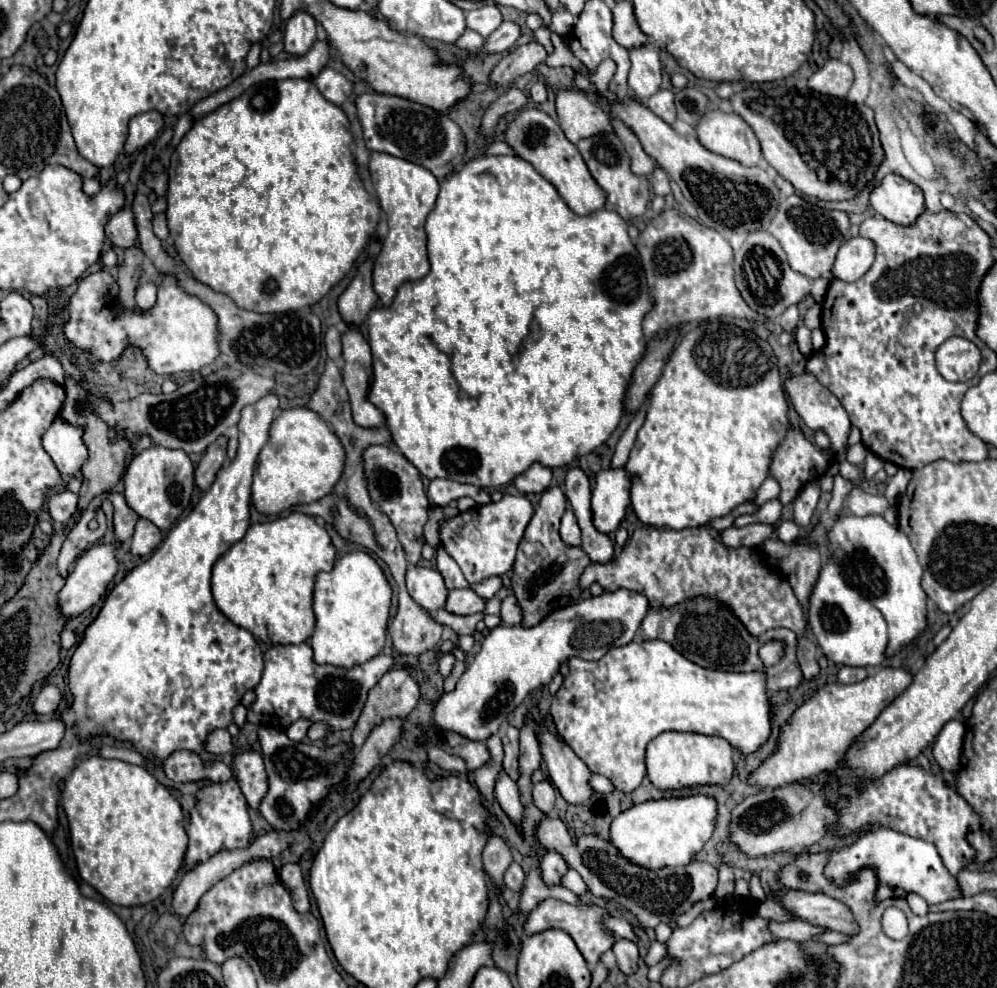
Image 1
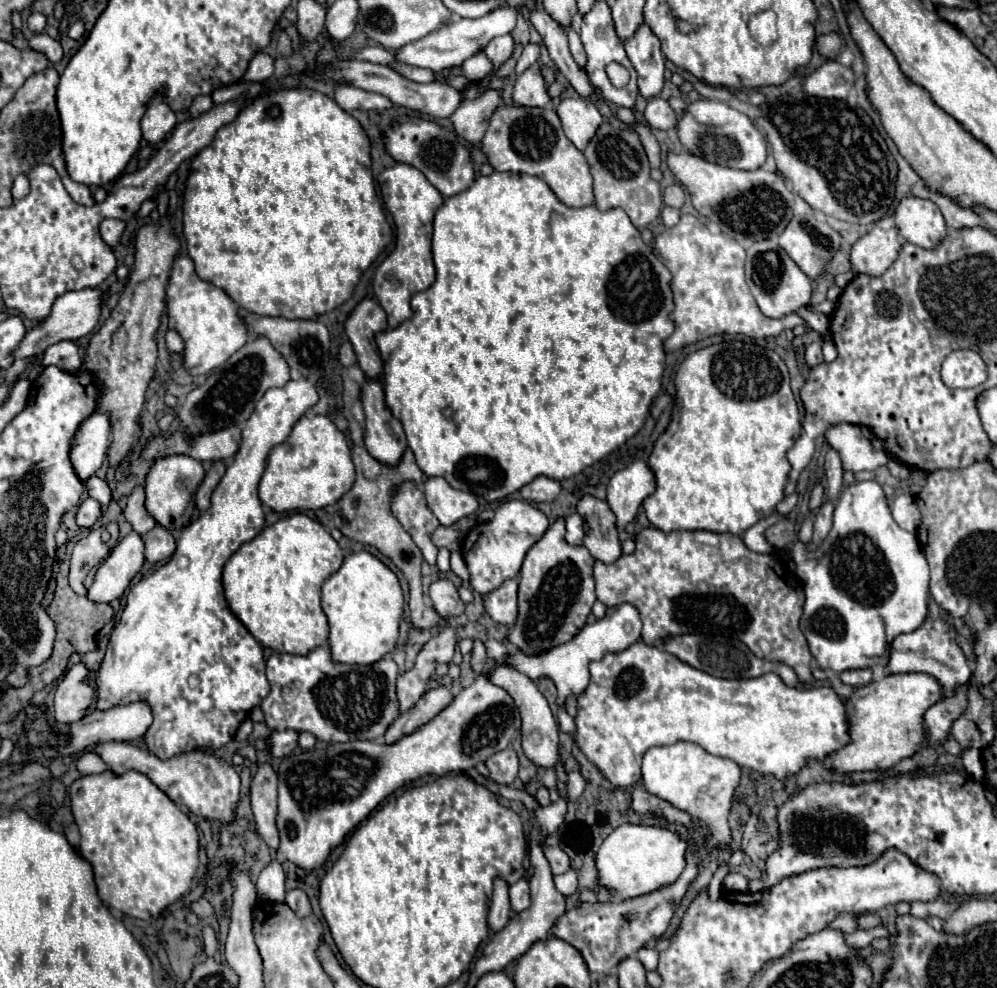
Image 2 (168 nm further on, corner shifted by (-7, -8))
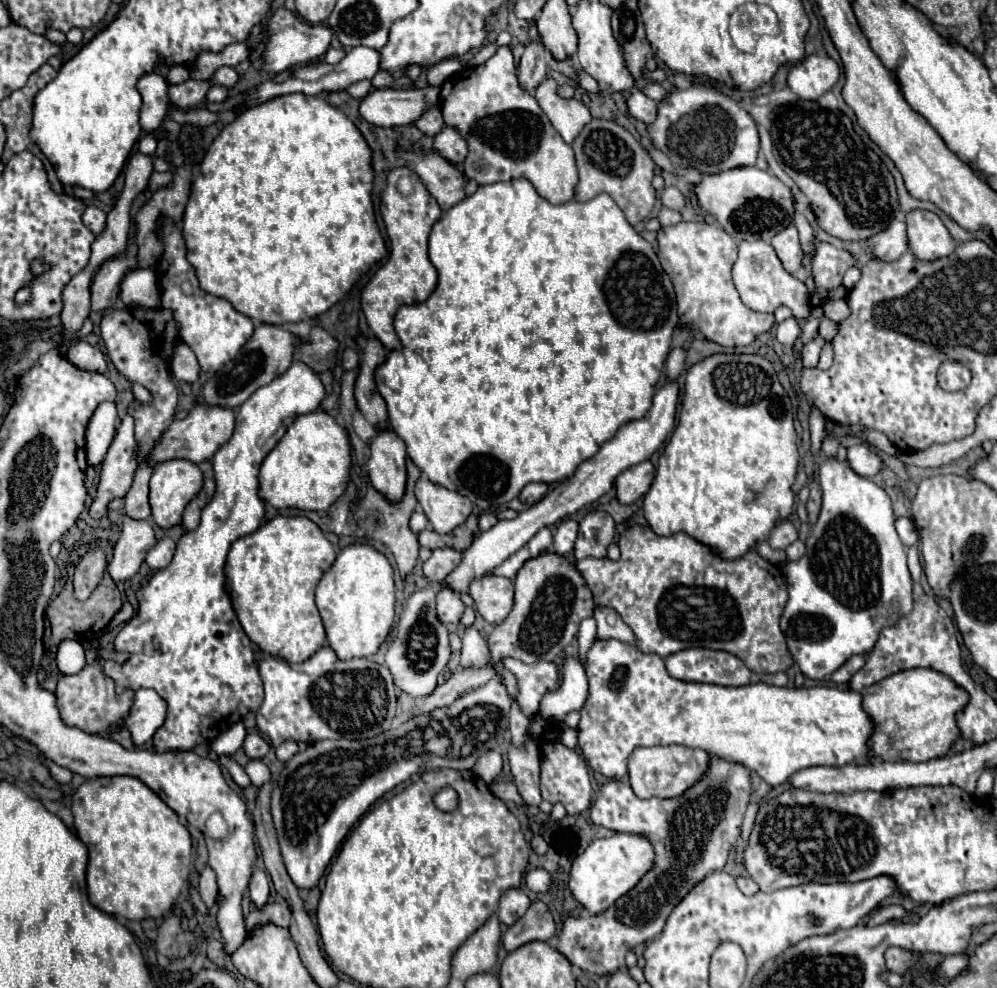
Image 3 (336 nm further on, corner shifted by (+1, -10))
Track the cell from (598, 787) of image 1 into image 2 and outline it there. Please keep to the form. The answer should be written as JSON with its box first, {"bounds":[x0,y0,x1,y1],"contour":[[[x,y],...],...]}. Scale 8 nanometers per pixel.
{"bounds":[568,770,586,800],"contour":[[[572,770],[572,772],[568,774],[568,798],[570,798],[570,800],[576,800],[576,798],[584,792],[584,788],[586,788],[584,776],[582,776],[578,770]]]}

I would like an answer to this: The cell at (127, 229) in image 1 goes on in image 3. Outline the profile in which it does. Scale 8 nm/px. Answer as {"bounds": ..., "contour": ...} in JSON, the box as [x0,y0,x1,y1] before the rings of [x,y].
{"bounds":[82,206,106,234],"contour":[[[88,206],[84,210],[84,214],[82,214],[82,220],[84,220],[84,226],[88,230],[98,234],[104,228],[104,224],[106,224],[106,214],[100,208],[96,208],[96,206]]]}

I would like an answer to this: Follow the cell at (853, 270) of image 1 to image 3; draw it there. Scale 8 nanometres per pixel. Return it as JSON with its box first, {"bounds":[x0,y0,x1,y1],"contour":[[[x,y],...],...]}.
{"bounds":[868,218,908,260],"contour":[[[902,218],[894,220],[884,232],[872,236],[868,240],[868,246],[874,252],[874,258],[880,260],[896,260],[908,250],[908,234],[906,234],[906,222]]]}

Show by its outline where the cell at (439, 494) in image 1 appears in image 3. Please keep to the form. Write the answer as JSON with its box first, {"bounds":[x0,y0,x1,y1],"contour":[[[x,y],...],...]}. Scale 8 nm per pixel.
{"bounds":[414,476,472,534],"contour":[[[424,476],[416,482],[414,492],[432,528],[440,534],[452,532],[472,514],[472,502],[468,502],[468,498],[446,490]]]}

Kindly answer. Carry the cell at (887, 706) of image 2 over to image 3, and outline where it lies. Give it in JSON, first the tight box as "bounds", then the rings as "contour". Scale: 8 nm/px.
{"bounds":[864,668,970,762],"contour":[[[914,668],[892,674],[878,684],[864,690],[864,710],[876,724],[870,738],[870,750],[874,756],[896,762],[926,762],[942,758],[960,738],[956,714],[964,710],[970,696],[952,678],[930,668]]]}

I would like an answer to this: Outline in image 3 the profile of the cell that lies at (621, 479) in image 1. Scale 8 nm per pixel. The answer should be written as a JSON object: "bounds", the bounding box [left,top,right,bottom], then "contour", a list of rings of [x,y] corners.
{"bounds":[616,460,656,504],"contour":[[[644,460],[636,466],[626,468],[618,478],[616,478],[616,494],[622,504],[632,504],[640,496],[644,496],[654,480],[656,468],[650,460]]]}

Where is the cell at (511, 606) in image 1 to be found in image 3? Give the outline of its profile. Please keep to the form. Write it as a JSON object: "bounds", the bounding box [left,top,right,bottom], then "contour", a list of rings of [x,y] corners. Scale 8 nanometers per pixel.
{"bounds":[468,574,514,624],"contour":[[[486,574],[470,584],[468,594],[474,598],[476,610],[490,624],[500,624],[512,610],[514,584],[504,576]]]}

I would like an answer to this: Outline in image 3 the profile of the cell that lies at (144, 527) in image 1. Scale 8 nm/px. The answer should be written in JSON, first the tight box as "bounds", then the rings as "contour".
{"bounds":[146,538,176,570],"contour":[[[162,538],[156,542],[154,548],[150,548],[146,556],[146,564],[152,570],[162,570],[164,566],[168,566],[168,562],[172,562],[174,552],[176,552],[176,542],[172,538]]]}

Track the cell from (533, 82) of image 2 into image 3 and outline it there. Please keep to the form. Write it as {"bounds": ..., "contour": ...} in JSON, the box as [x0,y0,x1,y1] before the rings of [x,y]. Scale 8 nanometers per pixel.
{"bounds":[518,40,546,94],"contour":[[[530,40],[530,42],[526,44],[524,56],[522,56],[520,66],[518,66],[520,84],[522,84],[530,94],[534,94],[536,86],[544,80],[544,76],[546,76],[544,46],[542,46],[538,40]]]}

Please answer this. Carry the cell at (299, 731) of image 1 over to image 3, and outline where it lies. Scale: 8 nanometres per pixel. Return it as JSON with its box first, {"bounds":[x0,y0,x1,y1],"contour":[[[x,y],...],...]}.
{"bounds":[242,732,268,760],"contour":[[[256,732],[246,734],[246,740],[244,740],[244,746],[242,748],[244,748],[244,752],[246,752],[246,756],[250,760],[264,758],[268,754],[268,742],[260,734],[256,734]]]}

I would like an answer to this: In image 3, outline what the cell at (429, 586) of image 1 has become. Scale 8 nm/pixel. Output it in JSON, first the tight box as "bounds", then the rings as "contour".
{"bounds":[436,588,466,624],"contour":[[[444,588],[438,594],[436,602],[438,602],[438,616],[444,624],[458,624],[460,622],[462,614],[464,614],[464,608],[466,608],[464,602],[460,600],[460,594]]]}

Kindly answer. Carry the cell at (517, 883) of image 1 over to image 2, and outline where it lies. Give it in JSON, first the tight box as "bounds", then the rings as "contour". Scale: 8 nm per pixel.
{"bounds":[510,878,530,912],"contour":[[[522,878],[510,886],[510,904],[512,904],[514,912],[522,912],[530,906],[530,888],[528,888],[526,878]]]}

